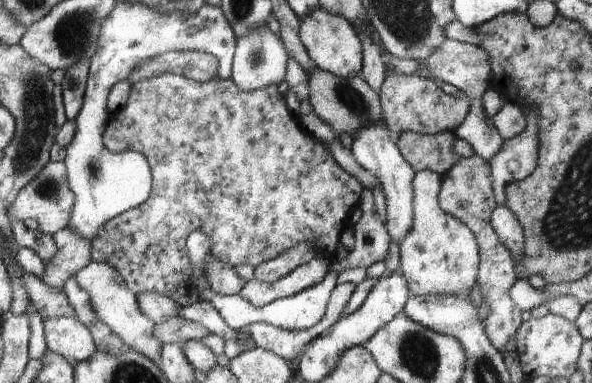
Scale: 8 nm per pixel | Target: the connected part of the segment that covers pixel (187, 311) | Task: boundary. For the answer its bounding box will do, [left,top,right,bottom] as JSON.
[177,300,252,341]

